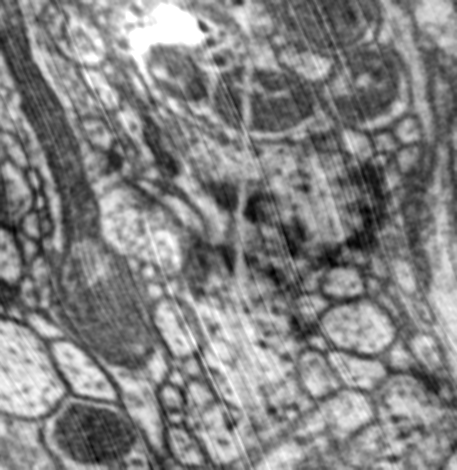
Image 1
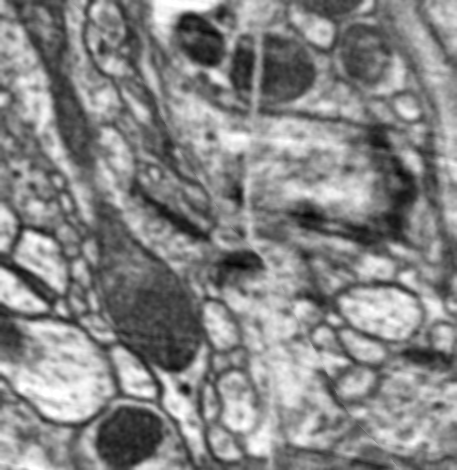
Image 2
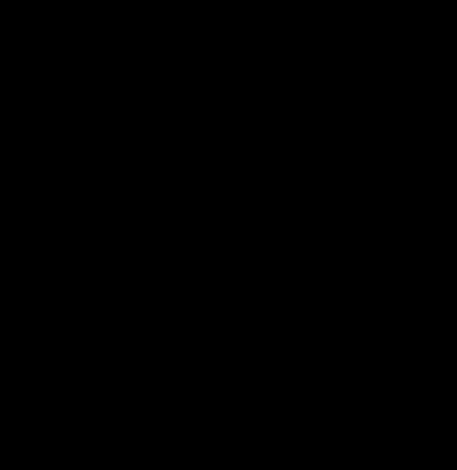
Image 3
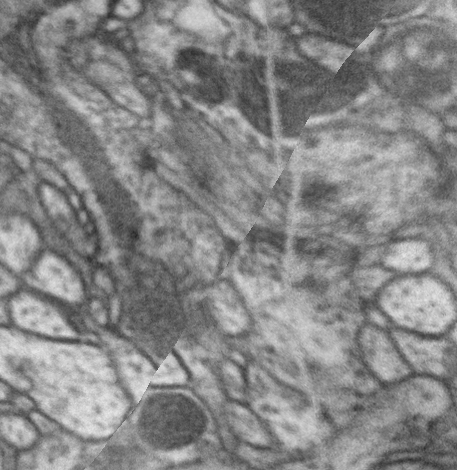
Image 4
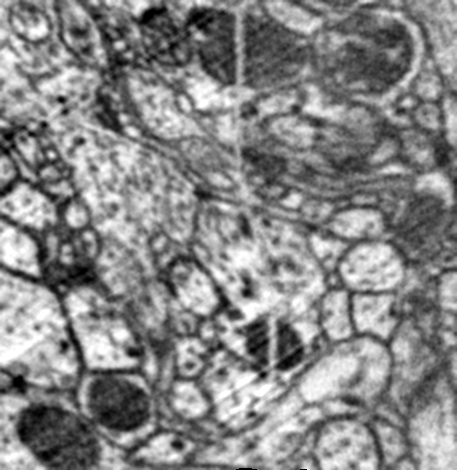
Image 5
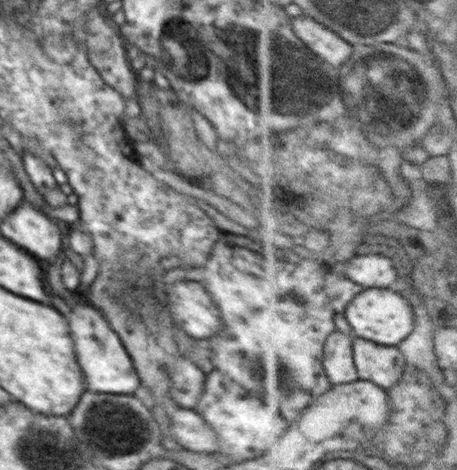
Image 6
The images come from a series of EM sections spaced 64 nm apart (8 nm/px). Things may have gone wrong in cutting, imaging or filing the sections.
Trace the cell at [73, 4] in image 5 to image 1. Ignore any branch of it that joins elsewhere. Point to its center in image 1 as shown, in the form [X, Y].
[95, 81]

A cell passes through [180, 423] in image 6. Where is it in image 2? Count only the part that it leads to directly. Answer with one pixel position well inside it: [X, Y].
[224, 445]

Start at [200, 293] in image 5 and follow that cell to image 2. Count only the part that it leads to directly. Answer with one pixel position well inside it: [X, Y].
[222, 327]

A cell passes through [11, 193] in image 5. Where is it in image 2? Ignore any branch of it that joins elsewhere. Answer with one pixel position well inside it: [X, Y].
[41, 255]

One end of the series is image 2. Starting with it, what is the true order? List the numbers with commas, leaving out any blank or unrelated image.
2, 1, 4, 6, 5

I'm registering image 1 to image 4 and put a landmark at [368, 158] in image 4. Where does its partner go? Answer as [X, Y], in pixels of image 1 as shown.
[303, 174]

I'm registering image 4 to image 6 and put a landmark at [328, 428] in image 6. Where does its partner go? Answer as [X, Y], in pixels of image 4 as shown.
[389, 430]

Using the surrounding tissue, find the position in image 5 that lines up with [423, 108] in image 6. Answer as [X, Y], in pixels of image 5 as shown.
[404, 60]

